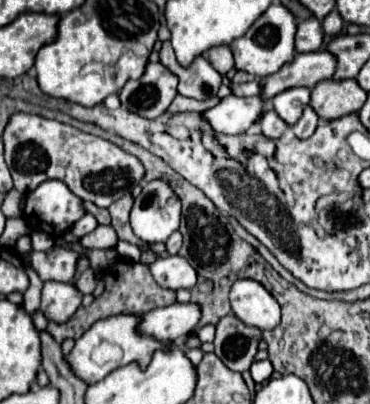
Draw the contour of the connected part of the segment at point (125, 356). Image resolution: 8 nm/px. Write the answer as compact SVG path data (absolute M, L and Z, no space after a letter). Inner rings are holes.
M118 314L118 316L110 316L110 318L102 318L102 320L94 322L94 326L90 330L86 330L82 334L82 338L76 340L76 346L66 356L66 360L72 366L74 374L78 378L82 378L86 384L94 384L94 382L102 380L106 374L110 374L114 368L128 366L130 362L138 362L138 366L142 366L142 370L146 370L146 366L150 364L150 358L154 356L154 350L160 350L160 348L168 346L170 342L160 342L156 338L140 334L138 332L140 320L142 318L136 316L136 314ZM108 344L110 346L118 346L122 350L122 358L120 360L104 360L104 348Z

